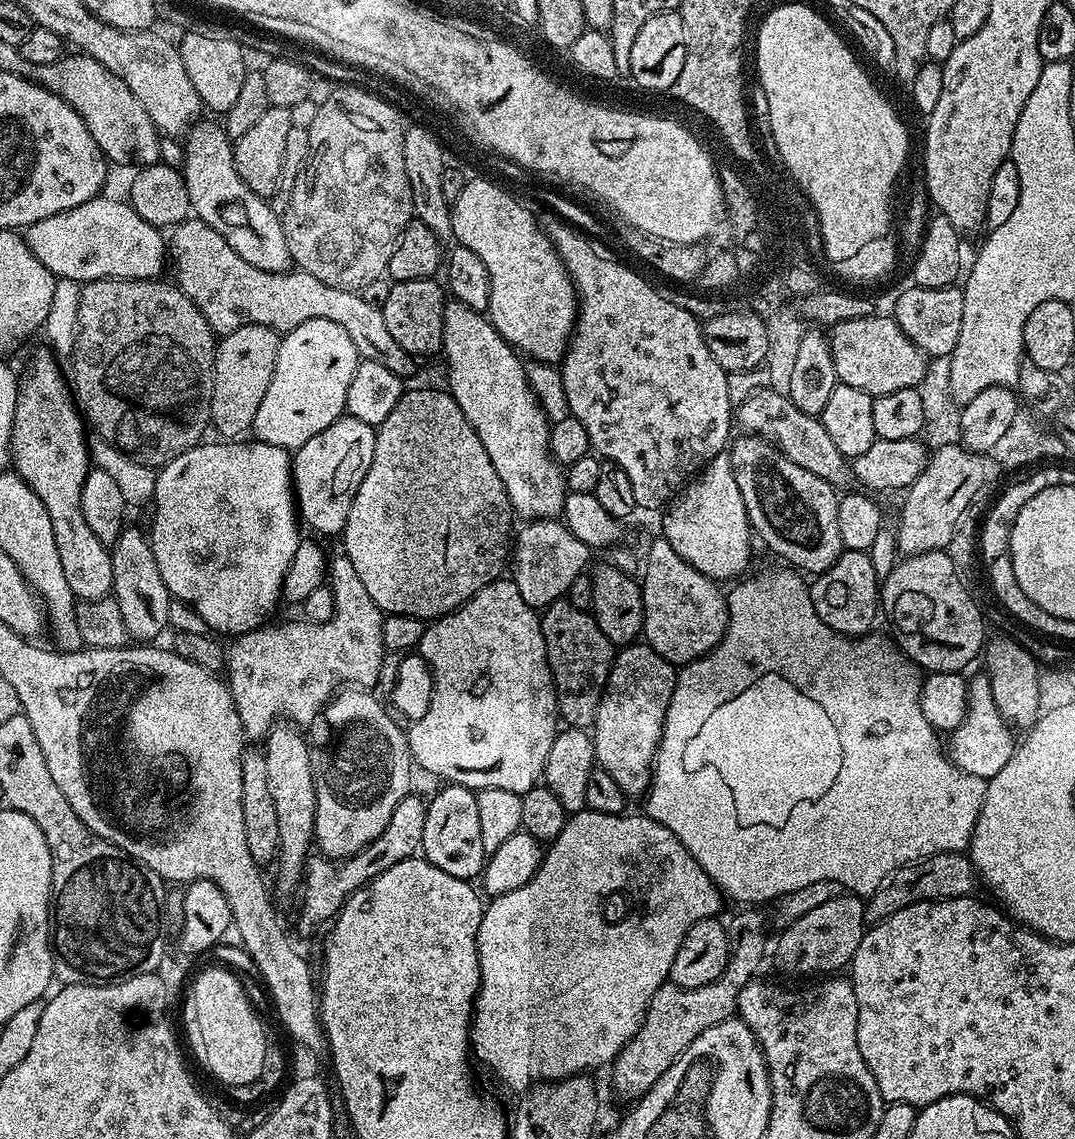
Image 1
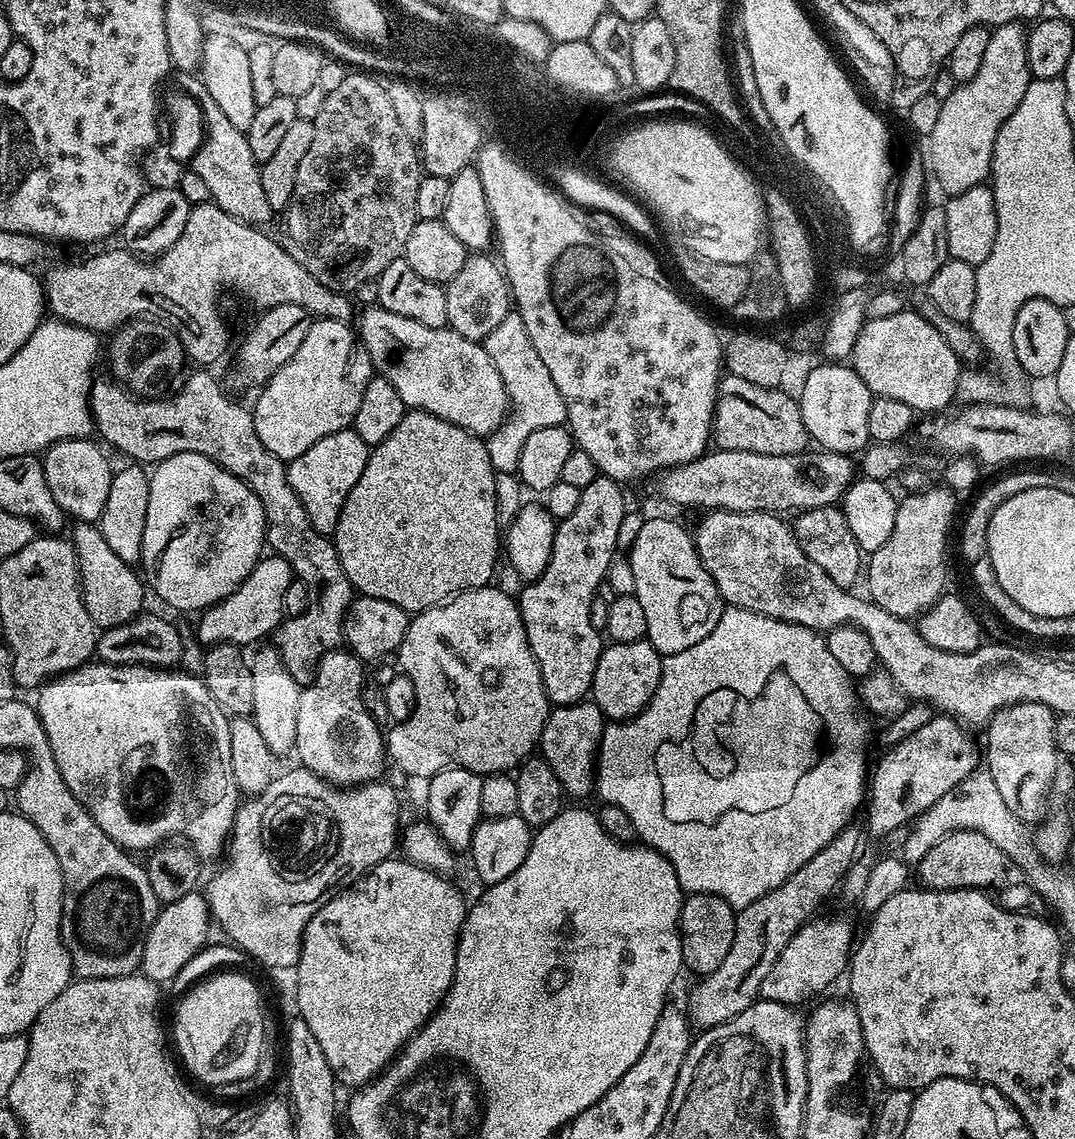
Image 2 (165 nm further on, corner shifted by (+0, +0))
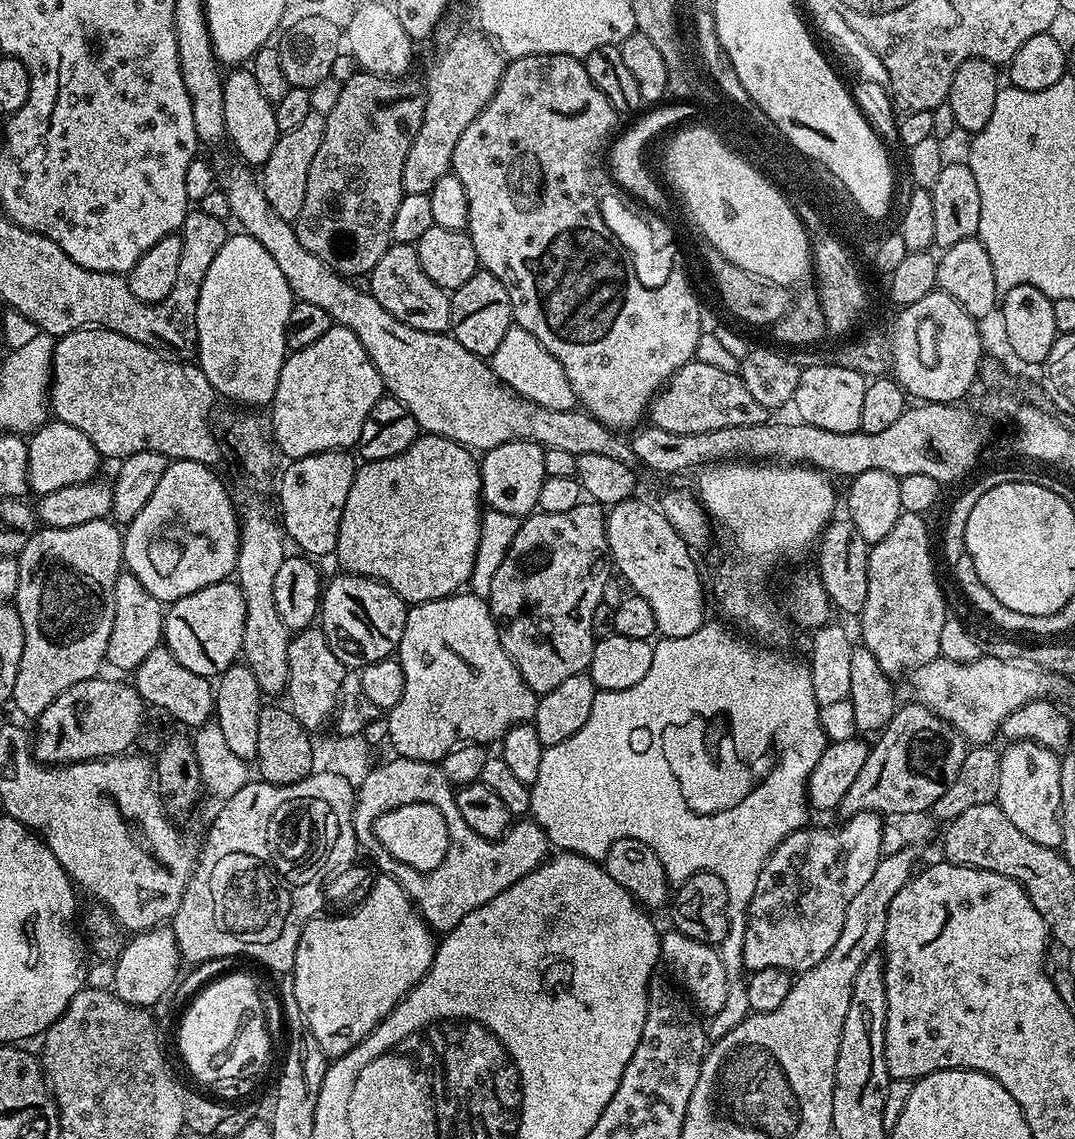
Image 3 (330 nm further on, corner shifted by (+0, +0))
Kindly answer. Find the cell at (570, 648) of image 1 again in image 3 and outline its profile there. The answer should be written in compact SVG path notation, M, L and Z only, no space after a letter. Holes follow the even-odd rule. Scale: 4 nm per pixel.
M582 502L578 506L574 506L574 510L566 510L562 514L537 511L535 514L529 515L521 523L520 529L514 537L514 542L510 543L510 548L507 550L497 574L494 575L487 601L488 609L492 612L492 617L496 623L498 638L502 642L506 654L510 654L514 666L518 666L518 670L522 674L526 686L530 686L532 692L537 694L549 692L550 690L554 690L554 686L559 686L561 682L566 682L566 678L574 678L574 674L588 671L588 667L592 661L592 646L594 643L592 635L594 608L605 599L604 587L608 584L608 568L610 572L608 522L605 509L601 505L595 502Z

